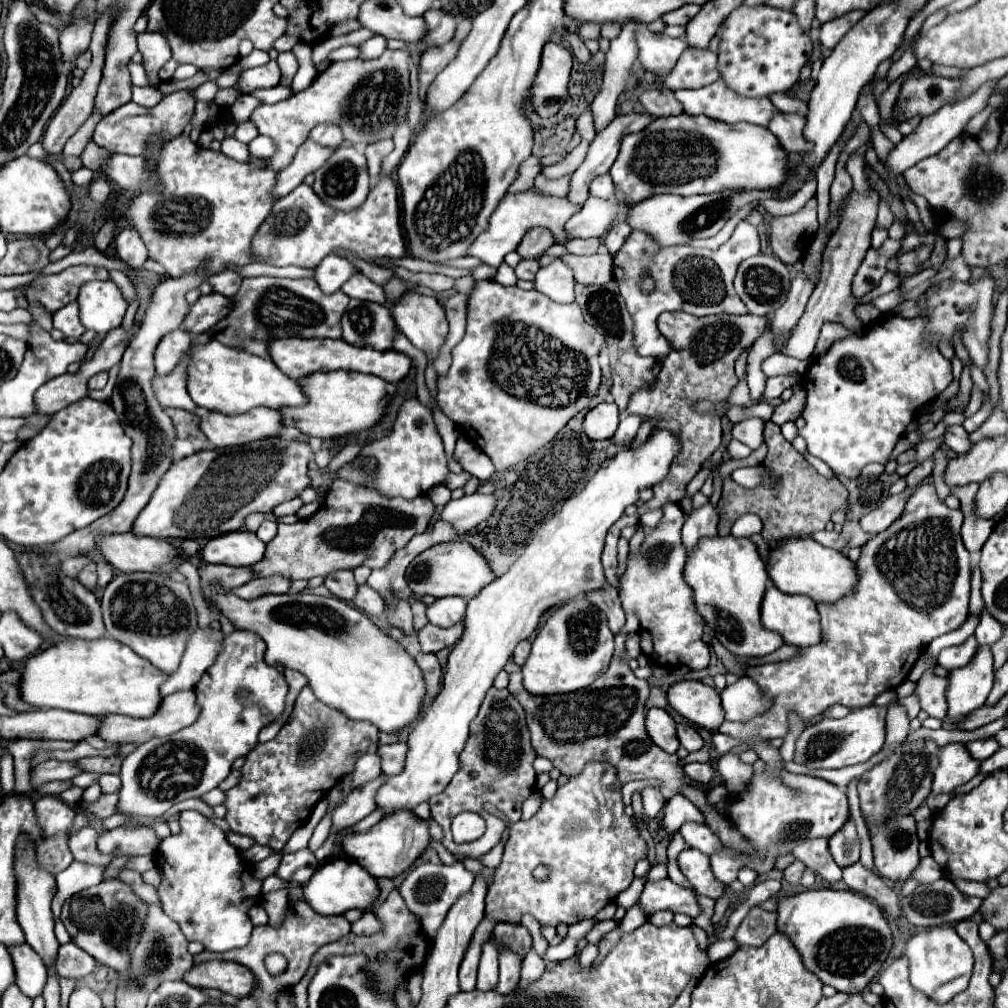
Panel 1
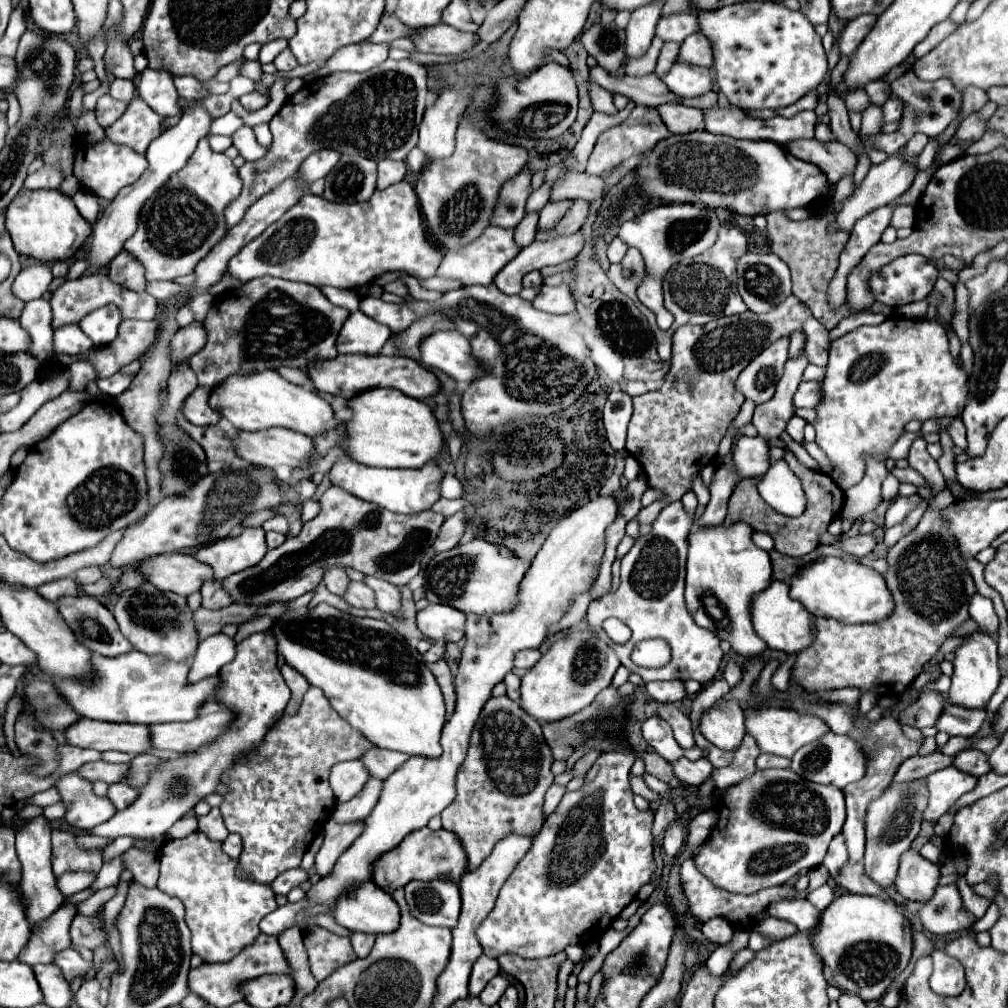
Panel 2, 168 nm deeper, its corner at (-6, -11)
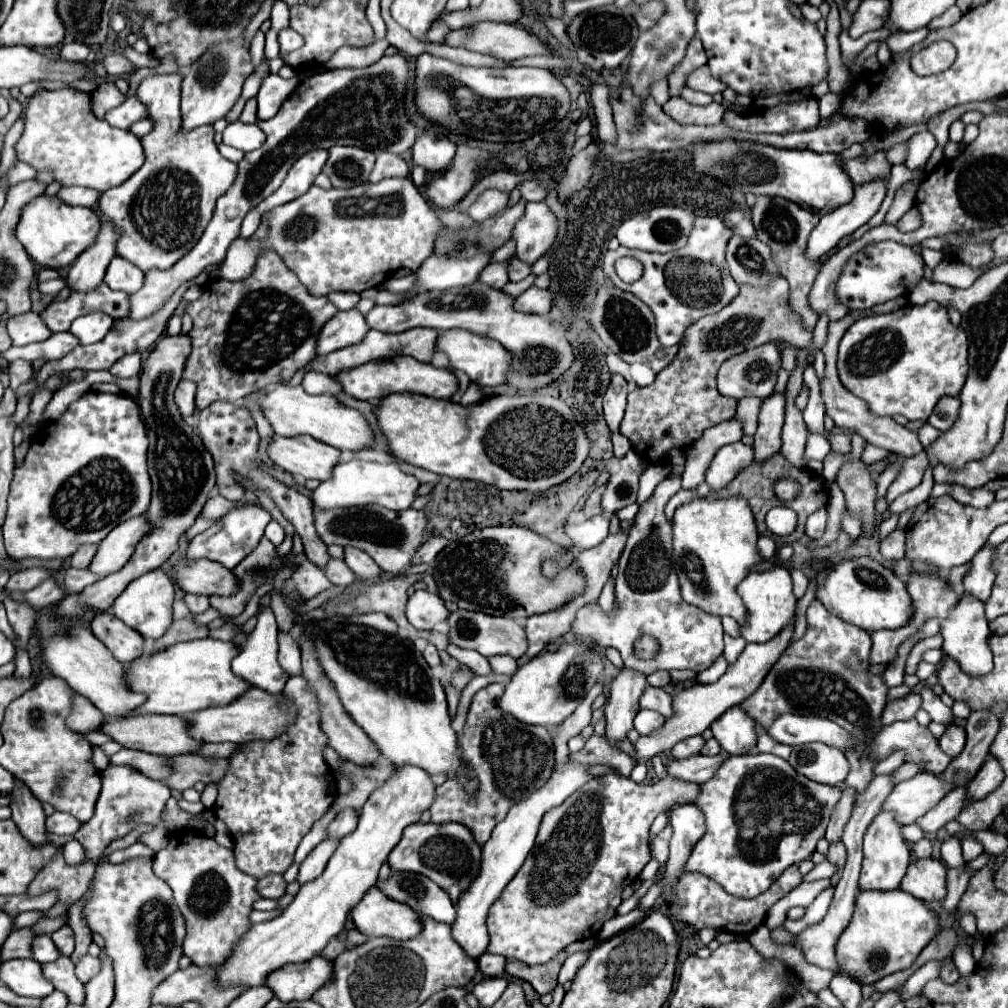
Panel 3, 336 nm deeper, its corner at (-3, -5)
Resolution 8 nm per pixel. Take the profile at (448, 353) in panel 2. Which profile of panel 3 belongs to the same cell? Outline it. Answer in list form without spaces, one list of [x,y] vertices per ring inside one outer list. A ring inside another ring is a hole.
[[[451,329],[451,331],[443,331],[439,335],[437,349],[441,349],[443,353],[449,355],[453,369],[465,371],[471,377],[471,381],[479,383],[481,387],[497,387],[497,385],[507,383],[507,371],[513,361],[513,353],[505,351],[505,347],[493,339],[479,337],[465,329]]]

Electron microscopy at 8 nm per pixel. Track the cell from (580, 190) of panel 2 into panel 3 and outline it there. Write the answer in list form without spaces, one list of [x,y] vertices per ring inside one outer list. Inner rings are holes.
[[[523,181],[519,185],[519,191],[521,191],[521,197],[525,201],[543,201],[545,195],[547,195],[545,189],[539,183],[535,183],[535,181]]]

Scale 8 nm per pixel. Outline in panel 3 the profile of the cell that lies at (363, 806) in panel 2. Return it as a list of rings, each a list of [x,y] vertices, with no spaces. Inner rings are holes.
[[[345,809],[329,823],[327,839],[347,837],[355,827],[357,827],[357,813],[355,813],[355,809]]]

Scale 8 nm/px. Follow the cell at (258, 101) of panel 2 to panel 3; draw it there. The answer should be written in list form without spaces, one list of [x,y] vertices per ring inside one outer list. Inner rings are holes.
[[[249,99],[245,103],[245,109],[243,109],[239,121],[243,121],[243,123],[255,123],[257,121],[257,101],[255,99]]]

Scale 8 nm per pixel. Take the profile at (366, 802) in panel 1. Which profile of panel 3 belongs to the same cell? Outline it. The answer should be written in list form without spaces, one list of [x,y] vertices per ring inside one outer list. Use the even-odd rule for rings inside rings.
[[[321,841],[321,843],[307,855],[307,859],[305,859],[305,861],[301,863],[301,867],[299,867],[299,875],[297,875],[297,883],[299,883],[299,885],[305,885],[305,883],[309,883],[309,881],[315,881],[315,879],[323,873],[323,869],[325,869],[329,857],[333,855],[337,843],[339,843],[339,841]]]

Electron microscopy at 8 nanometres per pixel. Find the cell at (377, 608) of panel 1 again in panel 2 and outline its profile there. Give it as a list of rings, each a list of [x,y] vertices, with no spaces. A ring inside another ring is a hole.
[[[350,583],[348,591],[344,595],[344,599],[352,605],[352,607],[360,607],[360,609],[376,609],[376,595],[372,595],[372,589],[366,583]]]

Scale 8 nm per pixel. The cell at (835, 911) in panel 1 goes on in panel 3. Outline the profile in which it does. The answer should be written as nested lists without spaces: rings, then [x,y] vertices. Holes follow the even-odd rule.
[[[903,889],[895,891],[861,891],[855,901],[855,913],[849,923],[849,927],[843,931],[837,943],[837,961],[841,967],[841,973],[849,973],[855,981],[861,985],[871,985],[891,973],[909,969],[917,955],[923,951],[923,947],[937,937],[941,931],[939,917],[917,897],[911,893],[905,893]]]

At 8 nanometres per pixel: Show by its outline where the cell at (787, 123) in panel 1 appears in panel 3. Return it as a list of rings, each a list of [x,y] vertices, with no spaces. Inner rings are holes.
[[[877,151],[873,157],[857,157],[845,161],[845,169],[855,185],[869,183],[873,179],[887,181],[891,177],[891,163],[885,159],[883,151]]]

